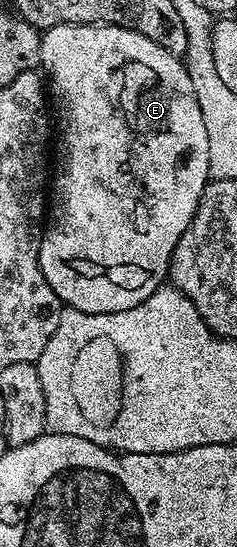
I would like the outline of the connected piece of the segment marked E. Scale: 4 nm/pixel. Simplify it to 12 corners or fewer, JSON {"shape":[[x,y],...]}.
{"shape":[[42,34],[63,162],[39,239],[64,306],[168,280],[211,177],[165,47]]}

